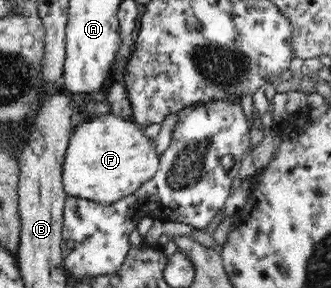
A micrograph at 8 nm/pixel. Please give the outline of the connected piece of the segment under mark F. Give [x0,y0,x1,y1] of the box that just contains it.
[62,114,160,204]

